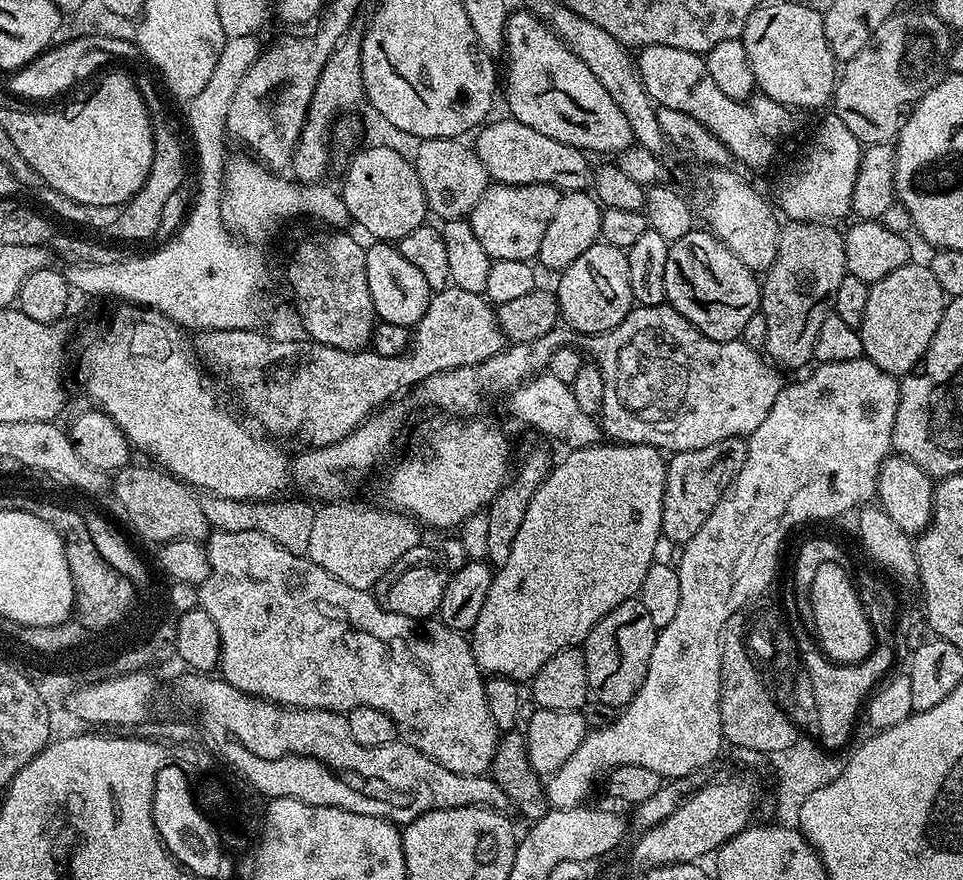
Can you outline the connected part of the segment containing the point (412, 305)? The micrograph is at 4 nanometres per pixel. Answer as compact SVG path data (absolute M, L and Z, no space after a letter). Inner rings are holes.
M372 242L366 248L366 282L370 286L370 298L374 298L374 310L385 324L406 326L411 329L426 314L426 306L432 300L434 290L422 278L422 273L407 258L402 258L399 247L392 242Z

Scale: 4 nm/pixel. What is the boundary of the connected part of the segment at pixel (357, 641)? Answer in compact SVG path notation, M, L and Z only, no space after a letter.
M213 531L206 541L210 558L210 574L204 584L199 585L200 608L213 619L221 639L221 652L218 665L219 675L230 686L242 690L251 696L260 696L280 704L283 708L317 708L327 712L347 714L353 708L372 708L377 714L389 716L400 731L399 739L405 744L414 746L422 754L426 754L438 766L446 766L446 770L454 770L454 774L474 774L483 776L492 767L492 759L498 743L498 729L494 718L490 718L490 710L486 706L484 693L485 677L476 665L469 637L462 632L446 627L439 619L415 620L402 614L394 614L381 607L371 591L354 589L346 582L339 581L332 574L322 570L308 559L307 555L299 556L284 550L278 542L272 541L266 534L241 531L226 533Z

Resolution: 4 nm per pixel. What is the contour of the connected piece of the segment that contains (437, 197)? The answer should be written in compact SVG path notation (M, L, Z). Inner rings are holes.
M434 138L421 140L415 146L414 163L418 182L422 182L422 194L428 203L428 211L441 221L462 220L471 217L474 206L490 186L486 166L476 154L475 147L464 145L460 138Z

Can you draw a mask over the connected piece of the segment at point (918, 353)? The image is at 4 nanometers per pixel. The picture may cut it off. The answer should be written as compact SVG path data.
M916 263L903 264L869 287L866 314L858 329L866 359L897 378L907 376L923 361L938 322L942 322L946 303L942 286L930 274L927 263Z

